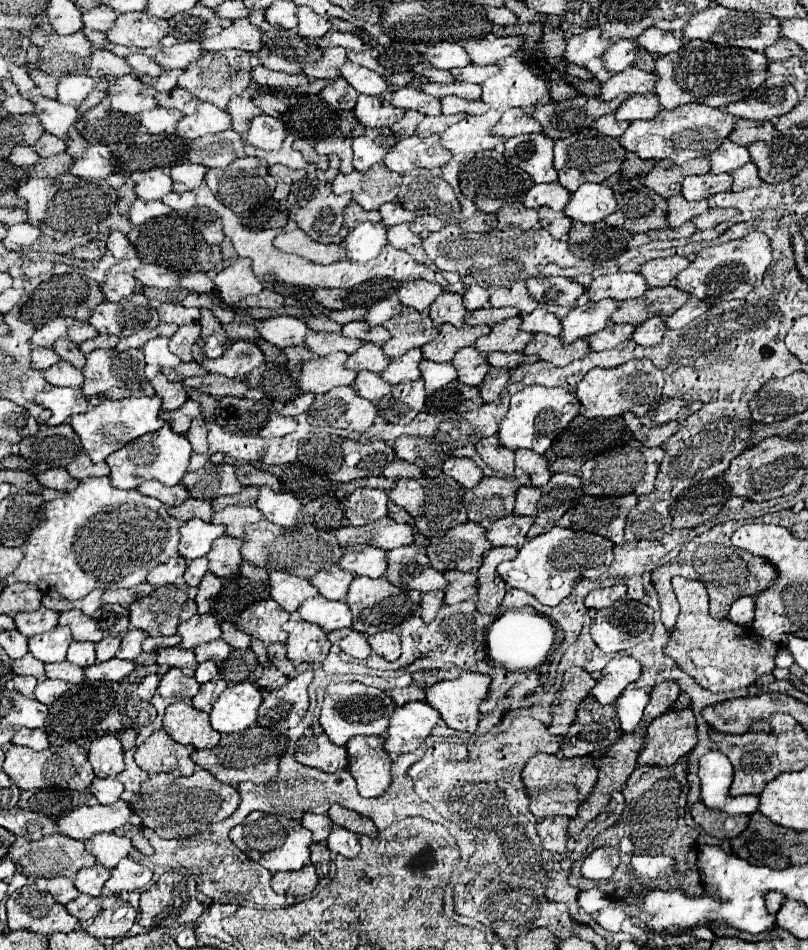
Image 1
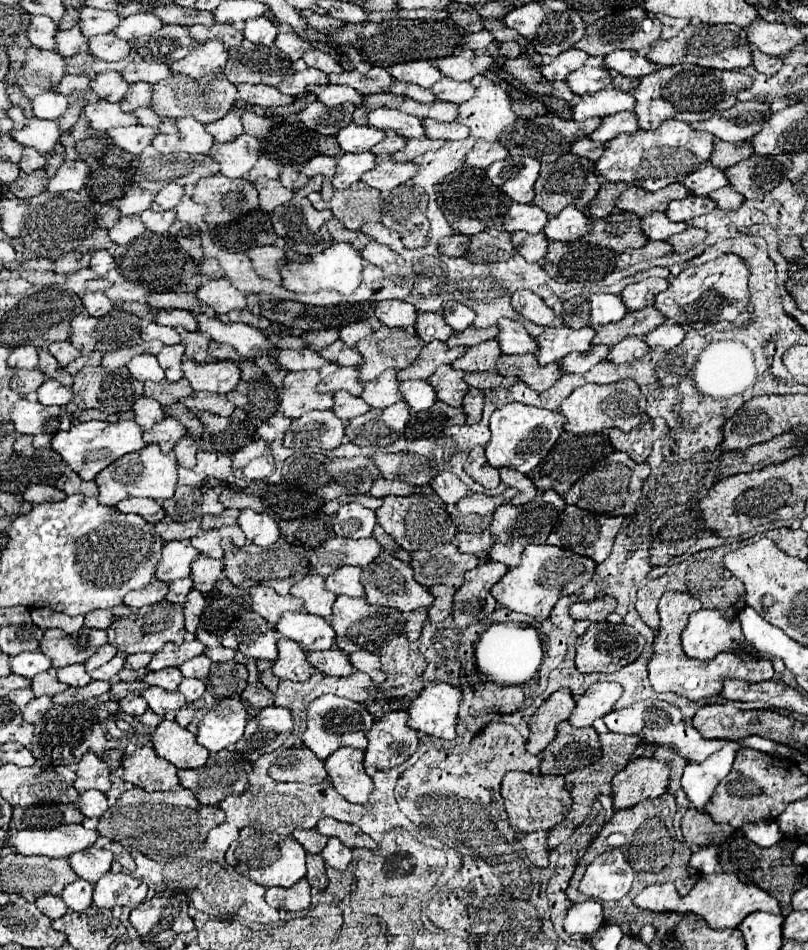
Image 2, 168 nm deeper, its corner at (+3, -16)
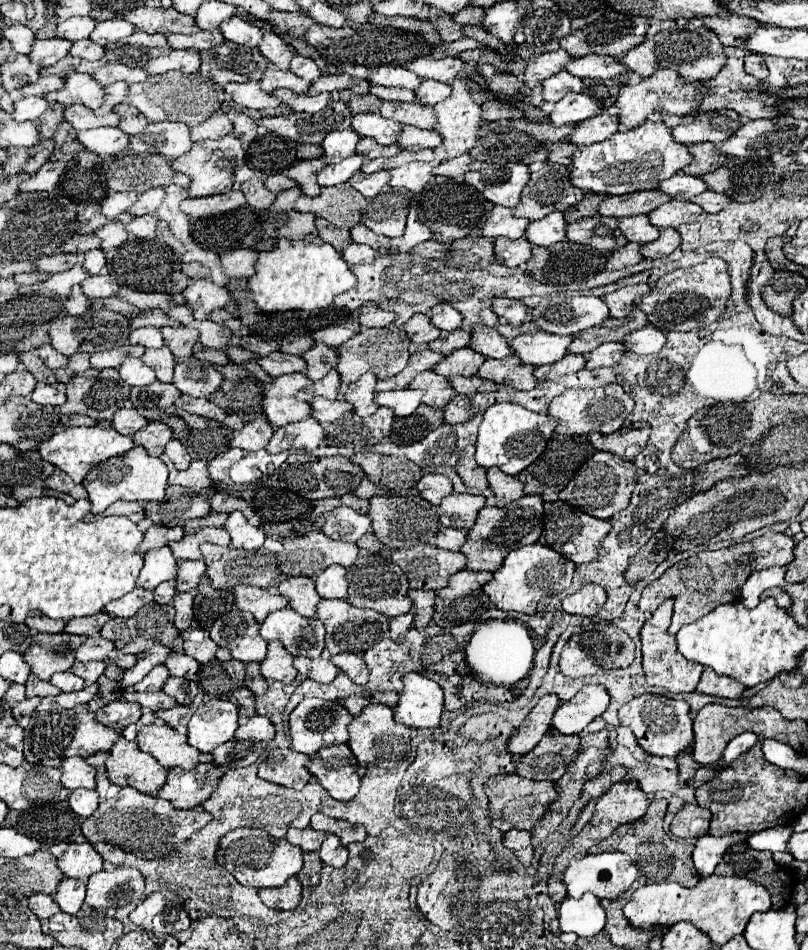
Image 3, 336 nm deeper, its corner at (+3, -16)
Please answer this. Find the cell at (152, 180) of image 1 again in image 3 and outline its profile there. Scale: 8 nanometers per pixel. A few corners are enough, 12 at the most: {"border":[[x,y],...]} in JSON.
{"border":[[110,192],[100,212],[114,218],[126,212],[138,194]]}

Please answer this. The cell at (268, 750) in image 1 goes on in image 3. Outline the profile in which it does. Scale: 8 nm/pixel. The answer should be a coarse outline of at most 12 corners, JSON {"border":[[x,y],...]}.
{"border":[[212,762],[174,768],[154,796],[178,810],[196,808],[224,770]]}

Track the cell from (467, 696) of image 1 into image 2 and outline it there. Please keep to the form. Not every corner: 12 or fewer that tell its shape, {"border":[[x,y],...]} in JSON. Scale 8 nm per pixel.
{"border":[[428,684],[408,708],[410,728],[456,740],[462,690]]}

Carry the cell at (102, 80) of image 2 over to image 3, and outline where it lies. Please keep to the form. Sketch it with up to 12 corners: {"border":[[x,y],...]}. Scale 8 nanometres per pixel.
{"border":[[70,72],[64,88],[44,94],[64,106],[102,106],[102,86],[90,74]]}

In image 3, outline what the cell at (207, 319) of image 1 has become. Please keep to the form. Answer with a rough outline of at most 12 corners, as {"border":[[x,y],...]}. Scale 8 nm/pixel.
{"border":[[162,328],[164,342],[180,360],[192,356],[198,332],[192,328]]}

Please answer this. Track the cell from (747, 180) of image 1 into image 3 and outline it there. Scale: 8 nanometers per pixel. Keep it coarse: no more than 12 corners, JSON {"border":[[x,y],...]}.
{"border":[[706,190],[692,202],[708,214],[718,214],[730,200]]}

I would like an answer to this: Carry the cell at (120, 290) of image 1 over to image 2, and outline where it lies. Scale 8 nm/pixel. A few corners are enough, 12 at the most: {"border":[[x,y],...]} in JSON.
{"border":[[88,286],[82,302],[92,316],[106,316],[114,302]]}

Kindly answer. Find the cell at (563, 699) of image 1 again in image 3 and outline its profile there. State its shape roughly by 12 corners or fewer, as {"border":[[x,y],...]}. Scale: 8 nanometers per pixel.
{"border":[[542,696],[516,734],[508,752],[528,754],[550,730],[558,696]]}

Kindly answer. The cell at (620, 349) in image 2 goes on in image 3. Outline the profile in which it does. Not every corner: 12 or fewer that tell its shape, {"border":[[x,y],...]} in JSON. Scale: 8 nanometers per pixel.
{"border":[[620,342],[600,344],[584,368],[614,366],[624,354]]}

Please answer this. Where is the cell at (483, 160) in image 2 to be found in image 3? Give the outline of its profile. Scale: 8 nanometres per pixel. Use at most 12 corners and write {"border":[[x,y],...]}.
{"border":[[468,154],[440,162],[432,174],[458,178],[480,170],[482,162]]}

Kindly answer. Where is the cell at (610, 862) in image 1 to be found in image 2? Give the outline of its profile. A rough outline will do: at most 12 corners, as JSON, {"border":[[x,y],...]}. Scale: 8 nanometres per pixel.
{"border":[[622,852],[600,854],[584,872],[580,892],[620,900],[634,870]]}

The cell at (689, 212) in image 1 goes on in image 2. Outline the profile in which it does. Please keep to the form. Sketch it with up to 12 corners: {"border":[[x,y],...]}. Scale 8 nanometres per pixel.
{"border":[[664,212],[642,218],[648,240],[668,240],[690,224],[672,222]]}

